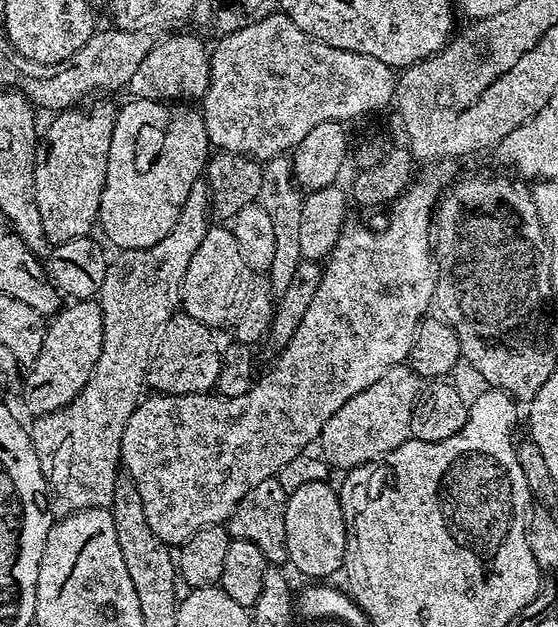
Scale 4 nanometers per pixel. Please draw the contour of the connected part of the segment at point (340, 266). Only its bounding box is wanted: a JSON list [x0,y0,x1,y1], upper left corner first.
[119,179,441,545]

